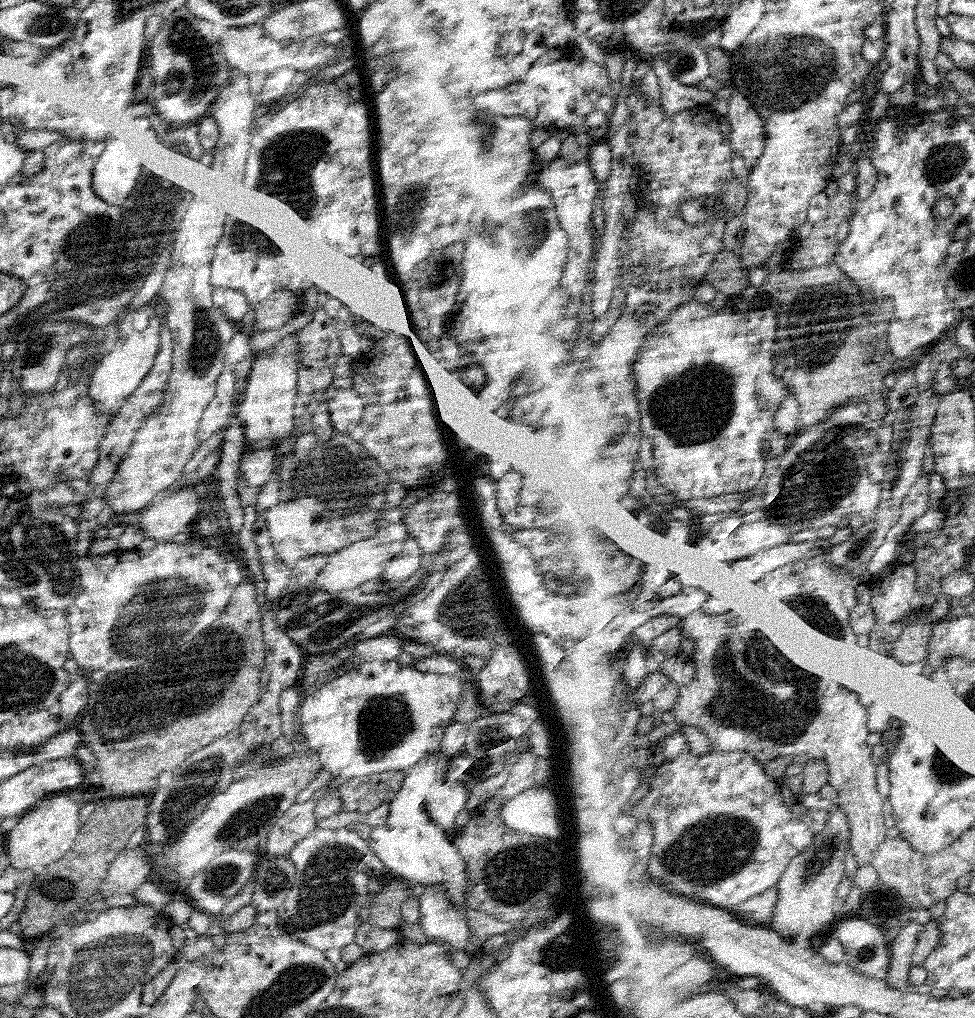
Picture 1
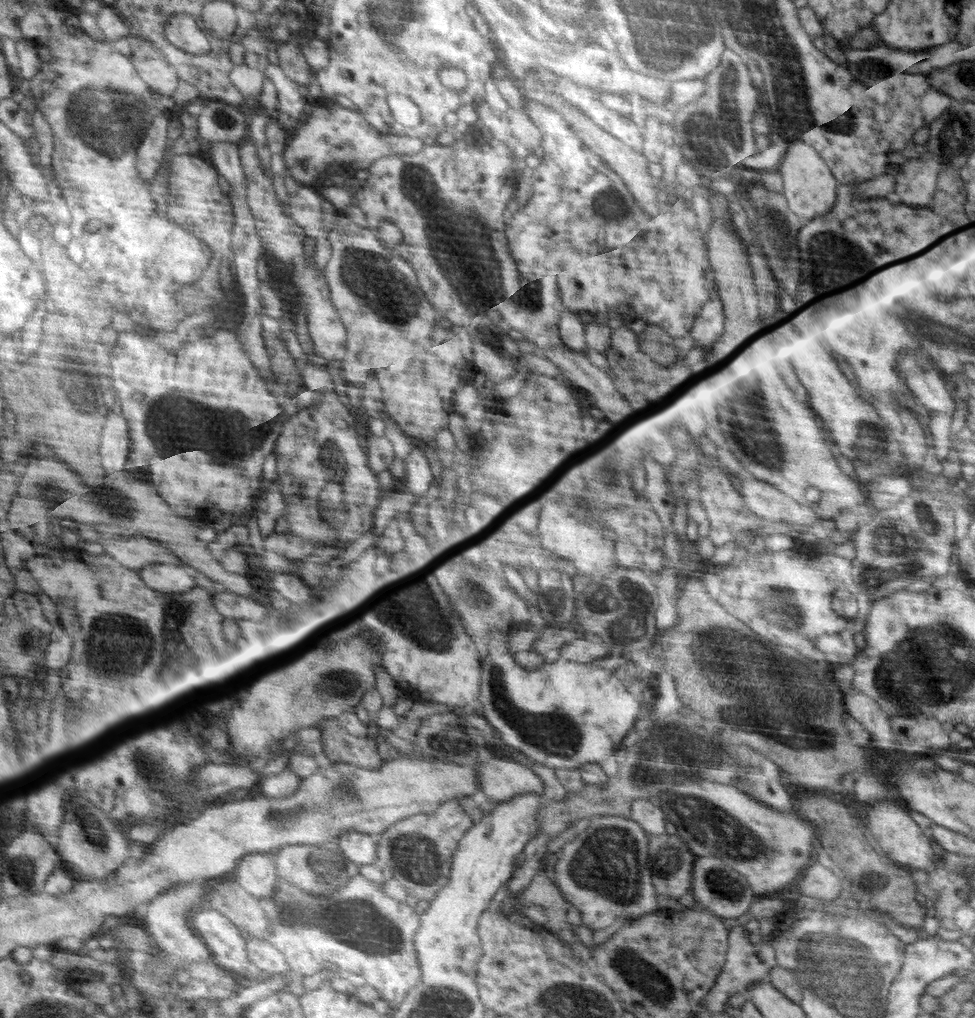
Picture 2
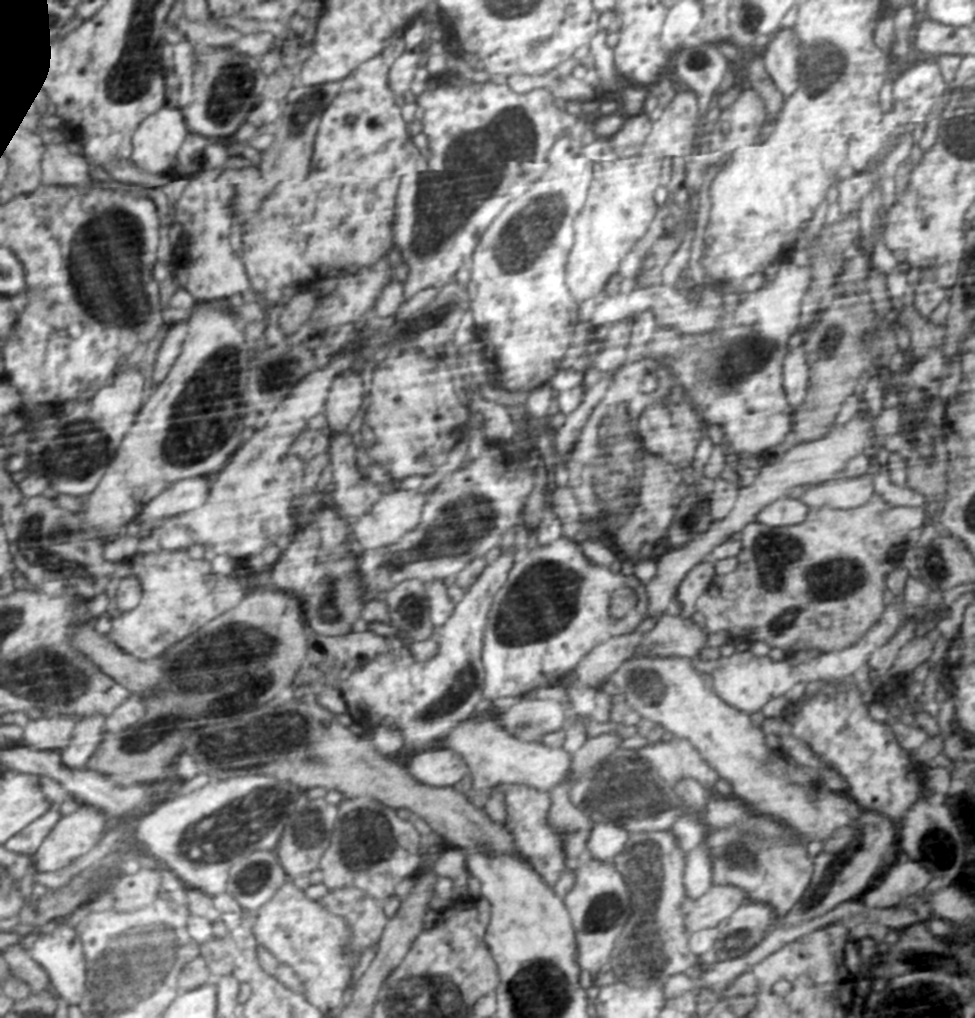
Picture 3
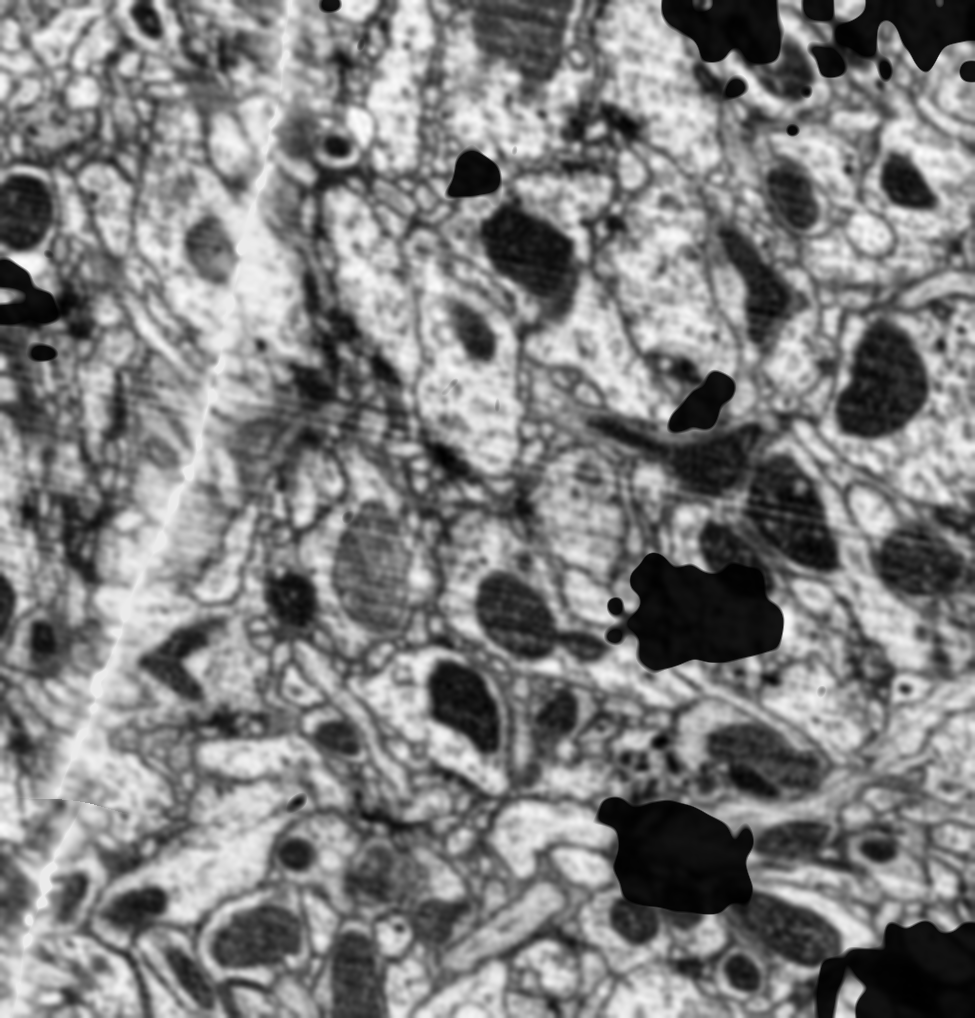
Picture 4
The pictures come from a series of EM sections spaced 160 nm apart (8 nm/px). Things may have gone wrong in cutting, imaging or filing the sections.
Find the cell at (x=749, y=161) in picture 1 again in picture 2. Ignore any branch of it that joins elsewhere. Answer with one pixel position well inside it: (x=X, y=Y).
(x=150, y=158)

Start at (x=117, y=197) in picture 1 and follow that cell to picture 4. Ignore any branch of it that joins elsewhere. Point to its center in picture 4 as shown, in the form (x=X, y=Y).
(x=871, y=234)

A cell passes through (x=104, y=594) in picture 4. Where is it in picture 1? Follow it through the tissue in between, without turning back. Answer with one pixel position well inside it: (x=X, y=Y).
(x=749, y=540)

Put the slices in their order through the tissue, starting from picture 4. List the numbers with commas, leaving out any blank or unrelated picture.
4, 3, 2, 1

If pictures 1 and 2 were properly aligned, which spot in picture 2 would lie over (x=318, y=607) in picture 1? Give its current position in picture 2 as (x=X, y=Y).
(x=623, y=604)

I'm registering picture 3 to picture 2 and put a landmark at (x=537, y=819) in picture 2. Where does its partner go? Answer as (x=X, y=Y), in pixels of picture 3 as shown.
(x=434, y=803)

